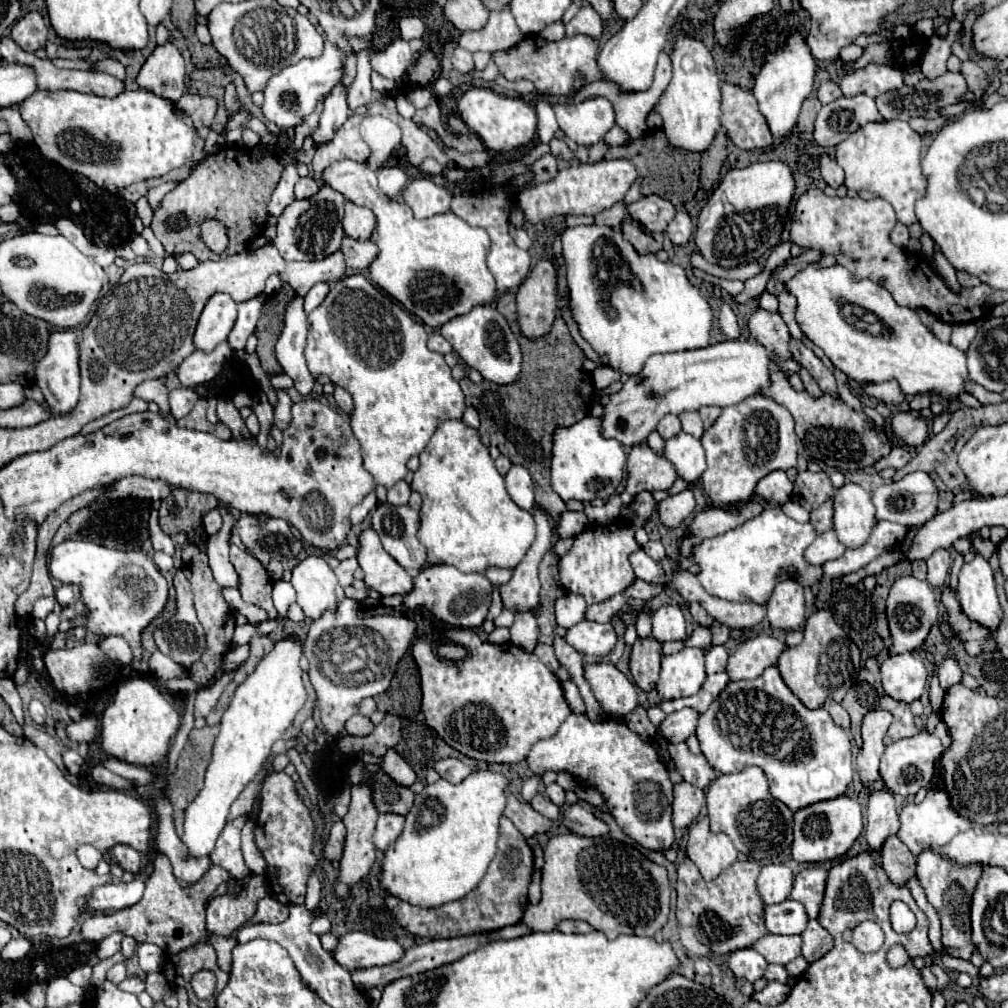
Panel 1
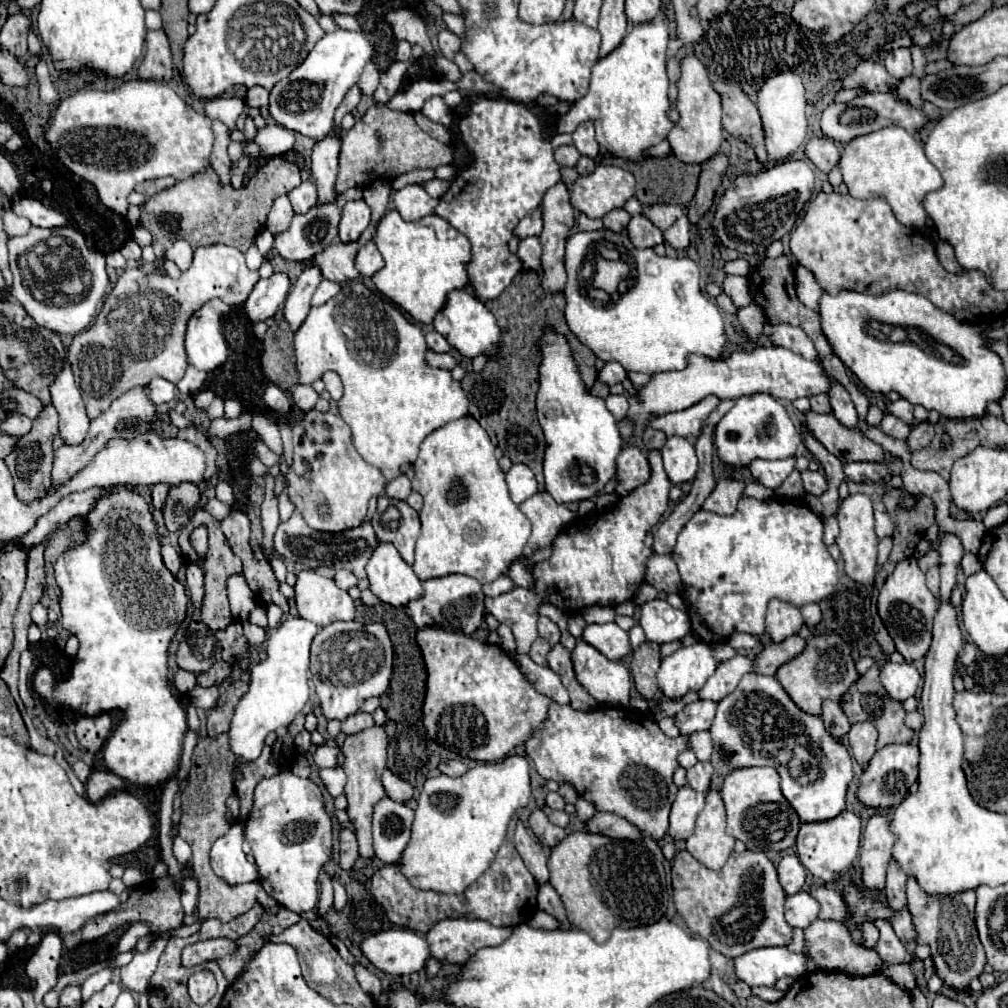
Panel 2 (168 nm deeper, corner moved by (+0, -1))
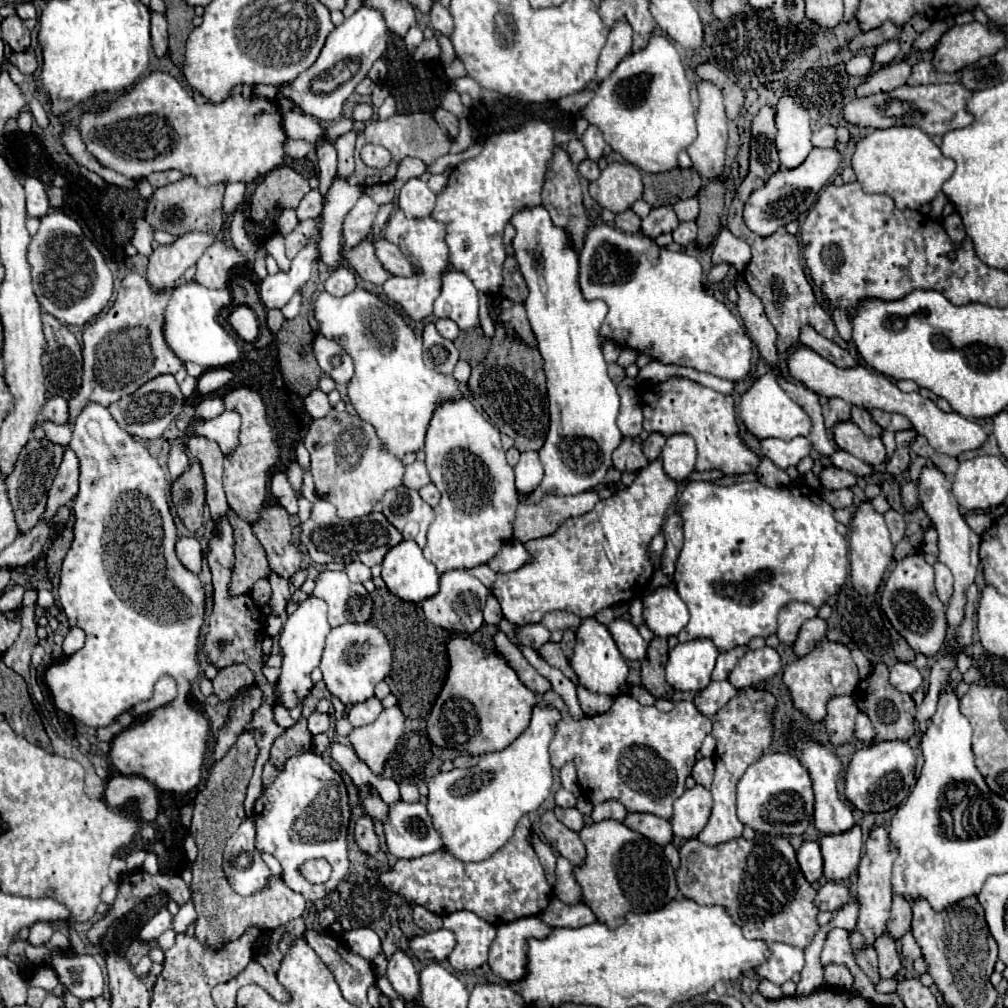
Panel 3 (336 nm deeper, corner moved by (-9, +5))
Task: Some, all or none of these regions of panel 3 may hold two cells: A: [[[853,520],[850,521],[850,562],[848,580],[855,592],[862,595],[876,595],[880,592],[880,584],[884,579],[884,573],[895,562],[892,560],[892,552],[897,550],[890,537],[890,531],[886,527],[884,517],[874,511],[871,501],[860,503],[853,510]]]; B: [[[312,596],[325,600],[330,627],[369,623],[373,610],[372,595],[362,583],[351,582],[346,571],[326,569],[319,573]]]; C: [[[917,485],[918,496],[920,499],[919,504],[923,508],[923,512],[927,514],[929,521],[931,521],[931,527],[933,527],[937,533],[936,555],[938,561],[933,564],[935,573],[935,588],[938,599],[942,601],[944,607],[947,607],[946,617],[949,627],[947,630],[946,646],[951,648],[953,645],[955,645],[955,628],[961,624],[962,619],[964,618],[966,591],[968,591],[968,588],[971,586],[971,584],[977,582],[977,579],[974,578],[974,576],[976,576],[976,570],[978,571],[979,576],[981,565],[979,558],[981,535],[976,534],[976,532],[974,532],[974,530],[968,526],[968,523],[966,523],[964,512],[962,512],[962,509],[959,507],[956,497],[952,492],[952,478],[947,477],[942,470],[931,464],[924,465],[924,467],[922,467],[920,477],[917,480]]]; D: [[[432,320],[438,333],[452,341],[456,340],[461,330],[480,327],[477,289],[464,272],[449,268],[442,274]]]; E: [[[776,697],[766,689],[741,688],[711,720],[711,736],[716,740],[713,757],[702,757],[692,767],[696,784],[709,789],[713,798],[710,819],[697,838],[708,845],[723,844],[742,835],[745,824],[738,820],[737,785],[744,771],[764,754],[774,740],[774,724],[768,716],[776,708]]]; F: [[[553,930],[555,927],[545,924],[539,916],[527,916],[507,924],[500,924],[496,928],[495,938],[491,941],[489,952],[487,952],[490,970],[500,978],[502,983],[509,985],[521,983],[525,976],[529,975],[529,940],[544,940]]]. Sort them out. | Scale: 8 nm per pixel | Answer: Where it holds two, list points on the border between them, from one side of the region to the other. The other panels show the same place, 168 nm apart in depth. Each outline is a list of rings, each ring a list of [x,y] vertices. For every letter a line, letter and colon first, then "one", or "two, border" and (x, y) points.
A: one
B: one
C: two, border (938, 561), (941, 561), (951, 571), (953, 579), (953, 592), (947, 607)
D: two, border (434, 320), (436, 318), (449, 317), (461, 329)
E: two, border (713, 757), (714, 772), (709, 789)
F: one

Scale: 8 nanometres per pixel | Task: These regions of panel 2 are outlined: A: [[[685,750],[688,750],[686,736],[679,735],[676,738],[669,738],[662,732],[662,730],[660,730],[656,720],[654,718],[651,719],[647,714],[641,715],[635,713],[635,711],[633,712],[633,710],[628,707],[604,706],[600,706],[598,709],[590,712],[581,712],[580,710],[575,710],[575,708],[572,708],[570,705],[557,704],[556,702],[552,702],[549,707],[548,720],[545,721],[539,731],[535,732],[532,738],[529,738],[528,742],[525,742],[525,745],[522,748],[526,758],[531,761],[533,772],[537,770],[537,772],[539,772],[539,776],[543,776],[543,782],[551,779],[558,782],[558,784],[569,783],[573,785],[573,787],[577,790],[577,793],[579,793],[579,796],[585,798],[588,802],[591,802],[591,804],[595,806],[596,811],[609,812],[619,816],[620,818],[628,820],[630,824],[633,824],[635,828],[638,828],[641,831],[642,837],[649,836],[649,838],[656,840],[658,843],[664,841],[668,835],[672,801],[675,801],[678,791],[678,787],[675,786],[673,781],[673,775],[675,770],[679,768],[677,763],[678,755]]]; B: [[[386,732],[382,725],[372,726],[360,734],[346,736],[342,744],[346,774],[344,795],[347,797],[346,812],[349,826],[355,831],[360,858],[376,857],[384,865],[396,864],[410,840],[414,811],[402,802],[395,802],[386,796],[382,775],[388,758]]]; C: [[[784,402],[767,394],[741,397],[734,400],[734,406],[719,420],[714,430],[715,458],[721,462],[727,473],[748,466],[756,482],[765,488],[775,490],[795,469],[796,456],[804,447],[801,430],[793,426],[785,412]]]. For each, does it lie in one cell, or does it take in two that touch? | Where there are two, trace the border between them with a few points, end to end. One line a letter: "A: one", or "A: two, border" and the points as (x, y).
A: one
B: two, border (385, 797), (374, 806), (372, 811), (371, 835), (375, 856)
C: two, border (795, 457), (773, 460), (757, 458), (748, 466)

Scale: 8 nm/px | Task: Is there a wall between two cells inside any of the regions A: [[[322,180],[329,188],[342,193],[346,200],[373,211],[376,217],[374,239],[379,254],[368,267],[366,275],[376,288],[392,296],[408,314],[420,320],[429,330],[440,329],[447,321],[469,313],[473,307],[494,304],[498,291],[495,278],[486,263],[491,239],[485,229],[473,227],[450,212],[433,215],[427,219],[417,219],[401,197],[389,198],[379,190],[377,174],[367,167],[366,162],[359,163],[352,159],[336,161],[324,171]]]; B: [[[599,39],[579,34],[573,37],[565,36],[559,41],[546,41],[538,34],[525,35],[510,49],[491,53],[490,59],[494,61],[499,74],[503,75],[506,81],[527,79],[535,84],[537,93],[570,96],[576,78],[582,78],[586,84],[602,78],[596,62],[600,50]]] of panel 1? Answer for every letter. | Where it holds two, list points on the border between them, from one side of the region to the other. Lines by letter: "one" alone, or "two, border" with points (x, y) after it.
A: one
B: one

